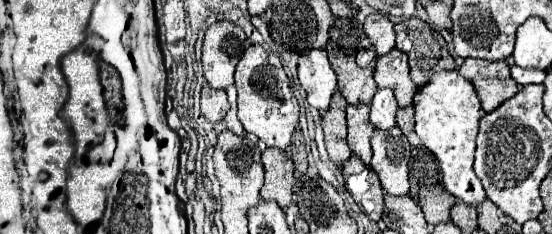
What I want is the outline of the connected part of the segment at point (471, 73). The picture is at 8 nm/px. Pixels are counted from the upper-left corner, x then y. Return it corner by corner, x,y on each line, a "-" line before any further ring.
466,59
460,67
460,73
470,79
478,91
482,101
482,109
486,113
500,107
504,101
512,99
518,93
516,83
510,79
510,65
500,61
480,61
480,59

